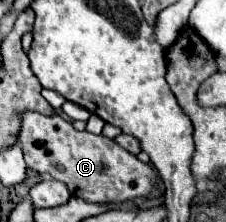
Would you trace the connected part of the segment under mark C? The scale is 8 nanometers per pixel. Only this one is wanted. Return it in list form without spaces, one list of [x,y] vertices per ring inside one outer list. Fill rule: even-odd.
[[[25,113],[19,137],[29,169],[37,171],[43,179],[63,181],[71,195],[85,201],[113,205],[147,197],[157,187],[159,175],[153,165],[139,161],[105,135],[77,131],[73,123],[61,115],[45,117],[41,113]]]

